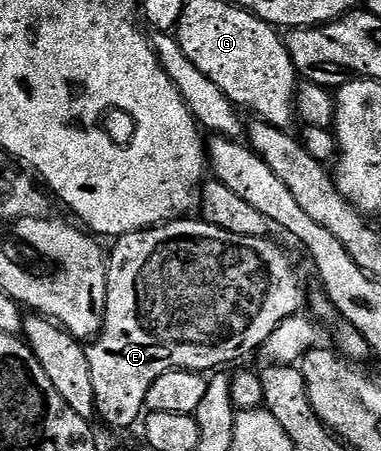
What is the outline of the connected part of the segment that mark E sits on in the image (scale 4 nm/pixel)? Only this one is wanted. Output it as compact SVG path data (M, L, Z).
M183 216L178 220L164 222L154 228L138 230L136 234L124 234L114 243L115 246L106 255L107 259L107 290L105 301L101 306L101 329L97 337L86 347L87 363L91 373L93 396L95 397L95 414L103 422L108 422L115 430L123 430L140 421L141 413L147 401L147 389L167 370L195 371L195 346L203 348L217 348L225 344L241 344L239 338L251 330L253 322L263 312L263 306L269 298L271 282L271 268L263 254L247 244L239 242L239 235L231 235L220 227L211 226L204 220L194 222L191 216Z

